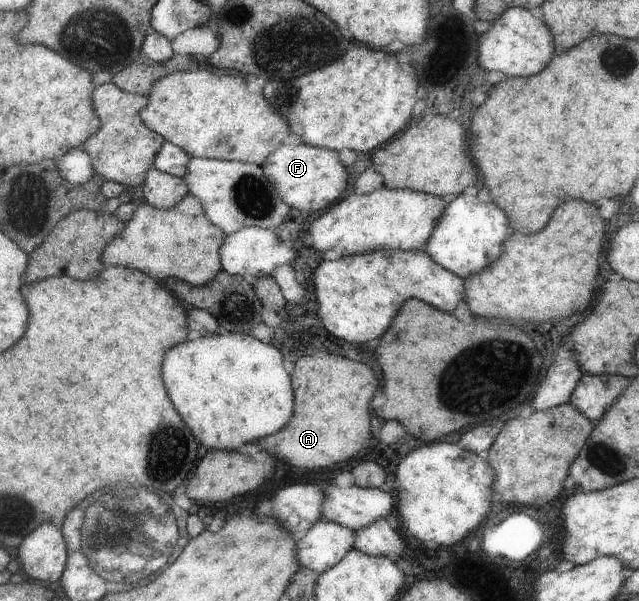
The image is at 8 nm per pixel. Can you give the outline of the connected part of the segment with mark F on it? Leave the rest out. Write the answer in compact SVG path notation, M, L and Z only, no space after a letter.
M306 144L281 145L266 155L260 167L262 175L281 195L282 201L293 210L313 214L320 213L330 203L334 203L346 189L346 169L338 159L338 152Z

